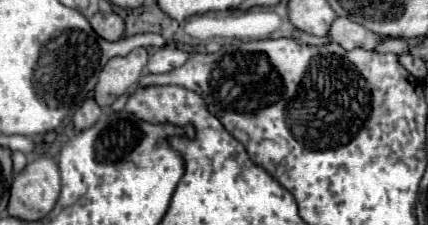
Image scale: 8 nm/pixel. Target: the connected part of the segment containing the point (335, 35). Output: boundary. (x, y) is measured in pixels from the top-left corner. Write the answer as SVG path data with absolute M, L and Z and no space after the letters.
M337 17L331 31L329 31L329 39L339 43L343 49L367 49L373 51L375 47L379 47L383 43L383 39L377 33L371 33L369 29L365 29L359 23L347 21L347 17Z

